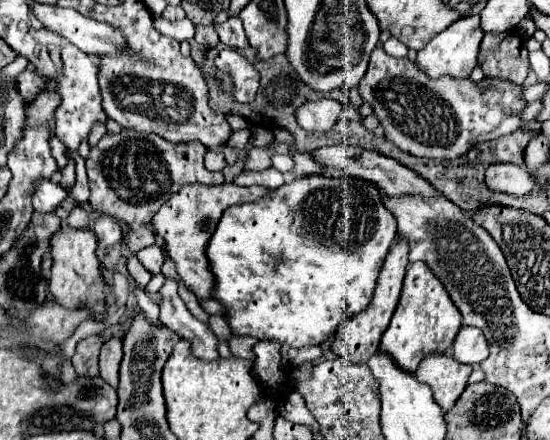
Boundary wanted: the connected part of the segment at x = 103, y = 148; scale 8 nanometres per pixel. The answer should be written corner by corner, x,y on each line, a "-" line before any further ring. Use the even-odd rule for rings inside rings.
121,129
121,133
105,133
101,141
91,147
85,159
89,175
89,207
101,215
111,215
131,227
127,235
127,247
137,253
143,247
153,245
155,233
151,231
151,217
157,209
183,185
207,183
221,185
223,173
211,173
203,165
205,147
201,143
171,143
155,133

